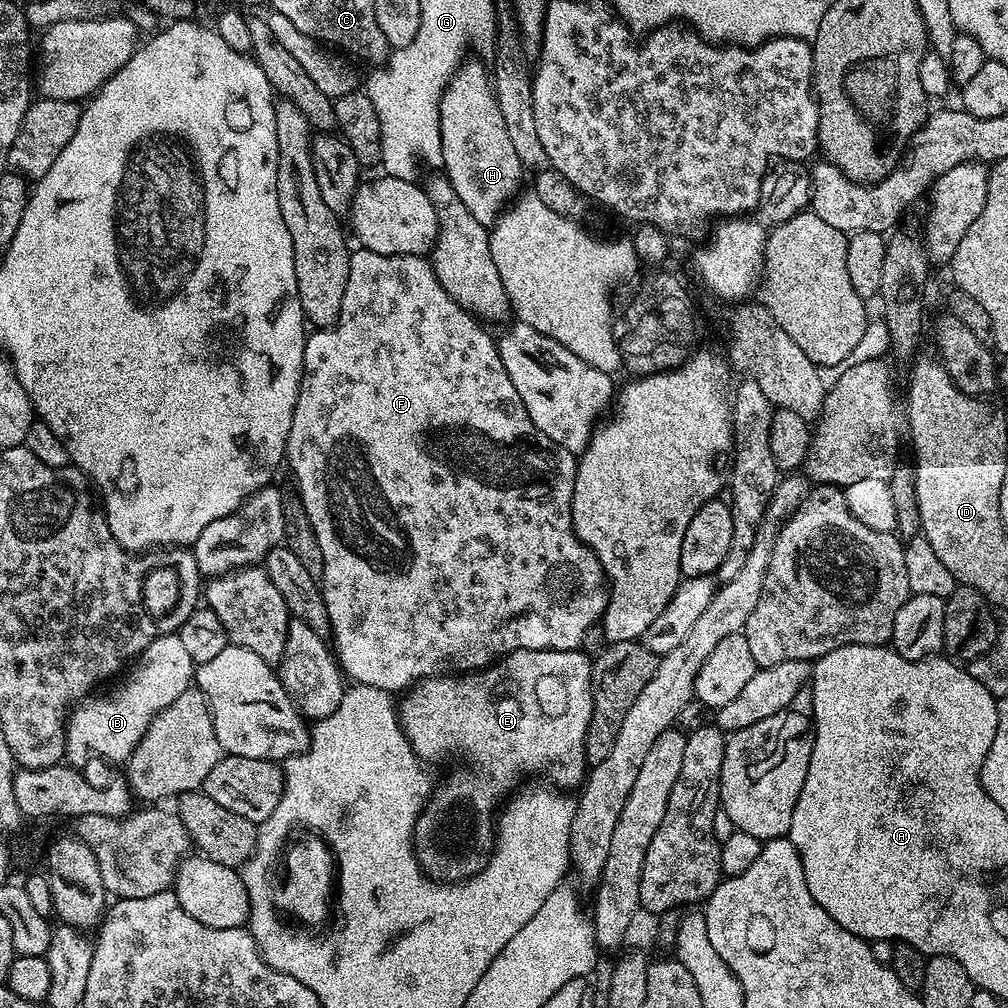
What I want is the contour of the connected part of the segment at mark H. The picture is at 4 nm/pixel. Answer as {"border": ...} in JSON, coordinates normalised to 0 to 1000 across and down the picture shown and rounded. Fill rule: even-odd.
{"border":[[[467,58],[453,67],[437,98],[436,162],[440,163],[439,174],[450,185],[456,199],[478,220],[491,219],[497,207],[517,189],[516,178],[522,174],[506,141],[502,117],[494,109],[485,68]]]}

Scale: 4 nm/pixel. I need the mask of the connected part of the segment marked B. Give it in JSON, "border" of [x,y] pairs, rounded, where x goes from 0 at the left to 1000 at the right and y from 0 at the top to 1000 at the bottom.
{"border":[[[155,630],[153,637],[149,637],[149,641],[145,641],[145,645],[135,652],[119,677],[104,690],[88,689],[66,707],[63,745],[68,759],[83,760],[87,750],[126,755],[137,736],[141,736],[141,728],[145,728],[152,712],[165,704],[165,700],[169,700],[177,688],[191,682],[192,660],[179,630]]]}

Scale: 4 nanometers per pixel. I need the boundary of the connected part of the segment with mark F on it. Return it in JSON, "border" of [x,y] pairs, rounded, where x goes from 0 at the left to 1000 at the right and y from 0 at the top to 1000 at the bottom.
{"border":[[[354,245],[347,253],[347,272],[343,280],[343,292],[339,292],[339,308],[337,314],[328,325],[318,325],[311,328],[302,338],[302,370],[298,376],[296,395],[292,399],[292,415],[288,419],[286,441],[282,443],[284,460],[290,463],[290,472],[298,483],[296,493],[304,510],[307,512],[308,522],[312,532],[319,544],[319,553],[322,554],[322,569],[319,578],[323,605],[326,606],[328,619],[328,634],[331,638],[331,650],[339,664],[340,670],[346,676],[363,681],[375,681],[379,685],[390,688],[404,685],[410,678],[423,671],[439,671],[441,669],[459,669],[483,663],[492,658],[497,651],[514,645],[572,645],[580,638],[583,626],[596,618],[599,606],[603,600],[604,580],[601,578],[598,562],[593,558],[591,549],[583,544],[571,532],[567,524],[567,491],[569,490],[569,474],[571,473],[572,453],[563,444],[557,444],[546,435],[542,435],[526,419],[522,403],[510,387],[510,379],[506,379],[506,371],[502,371],[502,363],[498,363],[498,355],[493,338],[480,325],[473,314],[463,306],[446,296],[442,288],[435,280],[428,261],[419,254],[384,254],[371,252],[371,248]]]}

